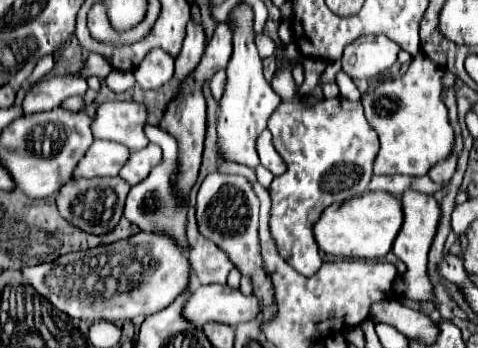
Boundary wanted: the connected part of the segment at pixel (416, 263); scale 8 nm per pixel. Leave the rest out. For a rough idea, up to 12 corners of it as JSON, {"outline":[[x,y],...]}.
{"outline":[[405,191],[392,252],[406,264],[392,290],[434,304],[428,252],[442,210],[433,195]]}

